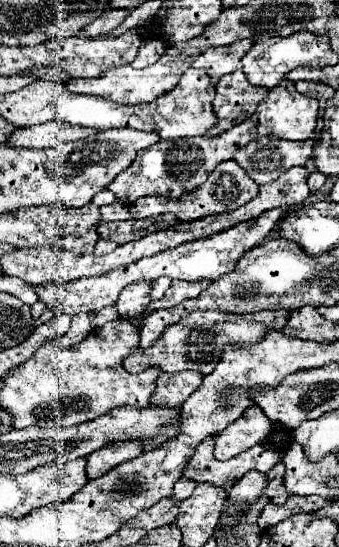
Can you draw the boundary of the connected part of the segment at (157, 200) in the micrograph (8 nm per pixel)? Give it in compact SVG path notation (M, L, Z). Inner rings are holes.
M231 159L225 163L219 163L209 179L197 187L197 191L193 189L191 193L179 197L179 199L170 200L161 196L143 197L137 199L135 203L129 205L129 213L135 219L143 219L143 217L151 217L151 215L161 215L163 213L170 213L170 211L183 222L193 221L205 215L217 215L217 213L229 213L235 211L237 207L249 203L255 195L257 195L259 187L257 183L253 183L253 179L249 179L249 175L245 175L245 171L241 171L241 167L237 163L233 163Z

